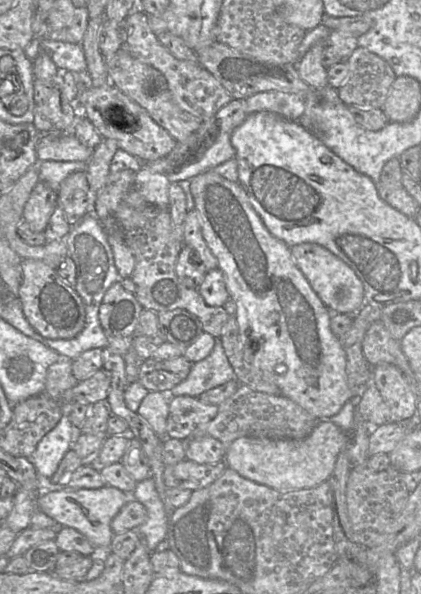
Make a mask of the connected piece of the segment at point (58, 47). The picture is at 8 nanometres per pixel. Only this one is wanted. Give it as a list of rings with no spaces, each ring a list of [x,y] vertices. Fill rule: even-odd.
[[[41,39],[40,50],[48,53],[61,71],[85,74],[87,63],[80,44]]]

